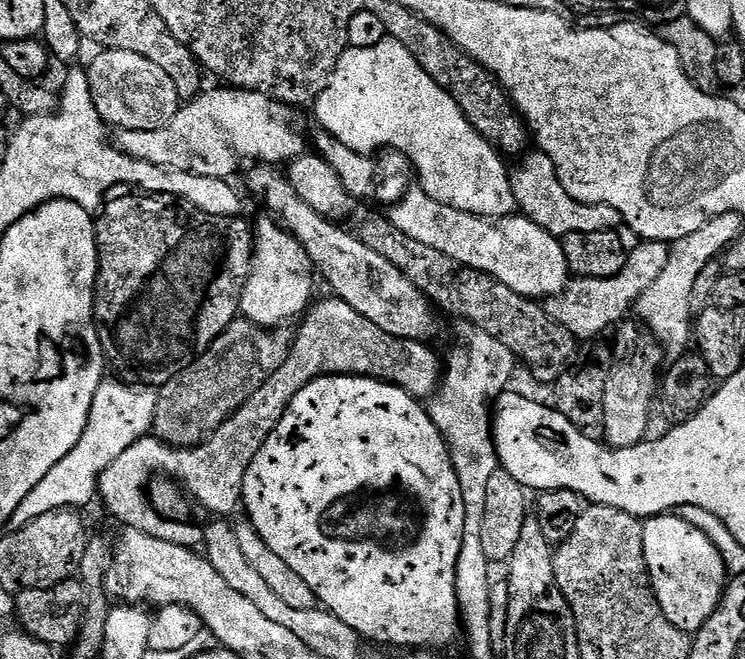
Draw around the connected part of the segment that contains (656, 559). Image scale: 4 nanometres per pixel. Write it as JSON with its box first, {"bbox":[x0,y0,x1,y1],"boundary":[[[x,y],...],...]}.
{"bbox":[642,514,726,634],"boundary":[[[675,514],[649,516],[643,526],[642,546],[648,577],[666,618],[670,618],[678,630],[689,634],[699,632],[724,595],[726,573],[722,554],[718,554],[714,542],[710,542],[702,530],[690,526],[690,522],[682,522]]]}

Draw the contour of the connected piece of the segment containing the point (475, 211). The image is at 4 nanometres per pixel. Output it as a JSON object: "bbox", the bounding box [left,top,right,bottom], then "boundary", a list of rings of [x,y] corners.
{"bbox":[314,38,517,218],"boundary":[[[385,38],[378,46],[344,49],[342,58],[322,94],[314,101],[321,129],[360,153],[376,154],[383,148],[396,148],[409,159],[421,187],[430,198],[471,216],[499,218],[517,211],[509,169],[504,169],[501,153],[474,130],[464,111],[449,92],[442,90],[399,42]]]}

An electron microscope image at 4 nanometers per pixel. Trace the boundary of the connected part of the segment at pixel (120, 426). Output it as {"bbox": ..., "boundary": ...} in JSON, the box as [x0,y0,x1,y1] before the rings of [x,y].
{"bbox":[13,378,157,525],"boundary":[[[119,378],[105,379],[100,385],[98,394],[94,394],[94,406],[90,410],[90,418],[86,422],[86,430],[82,438],[78,438],[78,446],[30,490],[28,499],[13,516],[15,525],[29,524],[34,518],[42,518],[42,514],[57,512],[59,508],[84,510],[84,507],[98,496],[100,475],[106,470],[114,458],[120,457],[126,446],[134,446],[143,436],[152,432],[152,423],[156,413],[157,393],[151,387],[141,386],[135,382],[125,382]]]}

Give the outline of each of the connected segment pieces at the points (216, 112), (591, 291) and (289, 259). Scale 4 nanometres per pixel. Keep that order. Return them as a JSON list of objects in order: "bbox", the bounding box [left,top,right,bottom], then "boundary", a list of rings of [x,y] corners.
[{"bbox":[114,87,305,180],"boundary":[[[219,87],[213,92],[201,91],[158,130],[117,131],[114,136],[116,147],[142,162],[154,162],[154,166],[219,180],[232,178],[240,168],[240,160],[280,166],[305,155],[304,140],[292,129],[288,121],[289,109],[285,105],[261,92]]]},{"bbox":[547,240,669,341],"boundary":[[[640,240],[637,245],[636,249],[633,247],[629,251],[626,266],[622,266],[618,274],[610,278],[573,279],[560,295],[547,301],[549,314],[559,324],[566,326],[566,330],[570,330],[570,334],[574,334],[577,341],[592,340],[595,336],[602,335],[608,327],[611,329],[619,325],[627,317],[624,315],[635,309],[638,298],[646,294],[646,290],[658,278],[658,274],[662,274],[666,267],[669,245],[661,240]]]},{"bbox":[240,219,314,330],"boundary":[[[267,219],[254,224],[252,269],[240,295],[240,316],[260,328],[275,330],[291,325],[291,320],[299,321],[309,311],[314,269],[302,242],[275,219]]]}]

